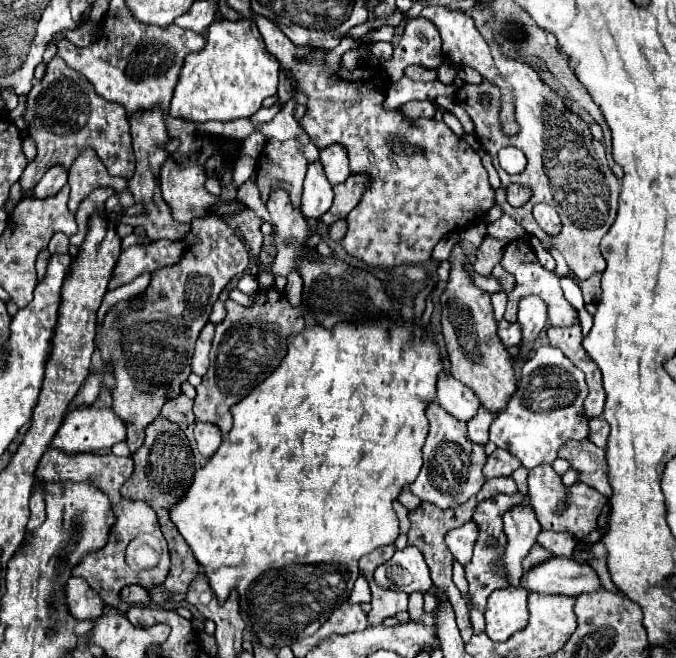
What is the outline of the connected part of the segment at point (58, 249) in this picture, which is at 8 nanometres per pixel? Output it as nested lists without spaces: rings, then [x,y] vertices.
[[[57,232],[51,238],[48,244],[48,250],[51,255],[69,253],[74,258],[77,255],[78,248],[69,244],[69,237],[61,232]]]

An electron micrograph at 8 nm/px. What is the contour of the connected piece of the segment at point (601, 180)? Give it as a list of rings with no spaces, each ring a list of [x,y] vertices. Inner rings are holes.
[[[479,3],[471,11],[471,17],[473,17],[479,33],[487,39],[487,43],[493,51],[497,69],[501,71],[503,79],[511,83],[511,87],[515,89],[515,95],[517,95],[515,119],[521,125],[521,131],[517,137],[509,139],[501,133],[501,127],[499,127],[499,97],[501,95],[499,95],[497,87],[491,87],[491,83],[483,81],[481,85],[463,85],[457,93],[457,103],[473,119],[475,137],[479,139],[483,149],[493,157],[493,167],[497,169],[497,173],[501,177],[503,187],[497,191],[497,205],[503,209],[503,213],[511,215],[529,235],[535,235],[547,251],[549,249],[561,251],[569,269],[579,279],[587,279],[593,273],[601,273],[605,269],[605,259],[599,251],[599,241],[615,221],[615,209],[617,209],[617,197],[619,197],[619,181],[607,165],[607,157],[605,157],[605,149],[603,149],[601,141],[595,141],[591,137],[587,123],[579,115],[571,113],[565,107],[563,99],[539,79],[537,71],[529,63],[511,61],[505,55],[501,55],[499,45],[491,39],[491,11],[485,9],[485,3]],[[483,95],[489,97],[489,105],[481,103]],[[509,145],[521,149],[527,157],[527,167],[519,175],[509,175],[499,165],[497,151],[501,147],[509,147]],[[509,183],[519,183],[519,185],[527,185],[533,189],[533,197],[519,209],[515,209],[507,203],[505,185],[509,185]],[[537,203],[547,203],[557,209],[557,213],[563,221],[563,229],[557,237],[549,237],[535,223],[531,209]]]

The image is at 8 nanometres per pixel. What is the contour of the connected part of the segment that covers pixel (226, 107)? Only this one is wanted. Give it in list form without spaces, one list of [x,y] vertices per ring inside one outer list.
[[[217,19],[207,31],[207,45],[199,53],[187,55],[175,95],[171,99],[171,117],[205,123],[211,119],[233,121],[247,119],[261,109],[261,101],[277,93],[279,61],[267,53],[257,25],[249,19]]]

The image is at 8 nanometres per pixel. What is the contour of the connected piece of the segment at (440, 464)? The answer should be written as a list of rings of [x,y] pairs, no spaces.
[[[433,403],[427,409],[429,419],[429,435],[423,447],[423,467],[417,479],[409,485],[409,489],[427,503],[433,503],[441,509],[455,509],[463,503],[467,503],[485,483],[483,477],[483,465],[485,465],[485,449],[471,443],[467,439],[467,425],[453,415],[449,415],[445,409],[441,409],[437,403]]]

